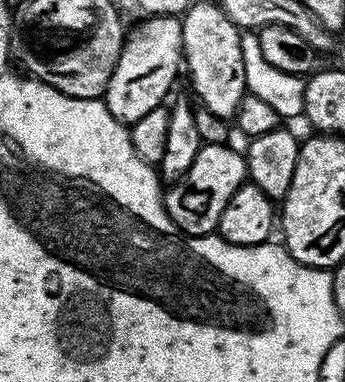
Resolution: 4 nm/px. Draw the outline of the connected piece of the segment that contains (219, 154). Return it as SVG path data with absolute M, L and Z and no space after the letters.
M226 142L201 143L198 158L194 158L194 162L183 169L184 177L169 192L167 189L163 193L164 208L172 221L180 227L181 232L188 236L204 236L217 231L227 204L245 183L244 160L242 153L231 148Z

